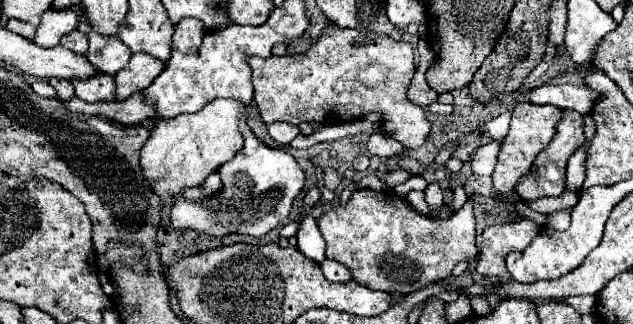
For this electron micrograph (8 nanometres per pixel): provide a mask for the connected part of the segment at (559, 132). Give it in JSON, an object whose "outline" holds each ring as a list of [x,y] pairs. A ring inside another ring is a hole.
{"outline":[[[564,110],[564,116],[558,122],[558,128],[556,128],[556,134],[554,134],[552,142],[536,158],[534,172],[538,176],[526,176],[526,178],[522,178],[518,182],[518,186],[516,186],[516,194],[524,202],[534,202],[534,200],[538,200],[542,196],[560,196],[564,192],[564,188],[566,188],[566,162],[584,144],[584,140],[586,140],[586,136],[584,136],[584,120],[582,120],[582,114],[578,114],[574,110]]]}

